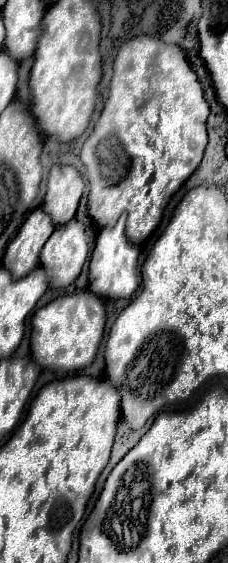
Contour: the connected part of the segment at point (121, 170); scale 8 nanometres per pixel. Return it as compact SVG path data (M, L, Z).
M153 36L125 42L113 64L105 108L79 154L91 186L91 218L111 228L127 212L127 238L143 244L159 226L169 198L199 166L207 146L207 116L203 88L179 46L163 44Z

